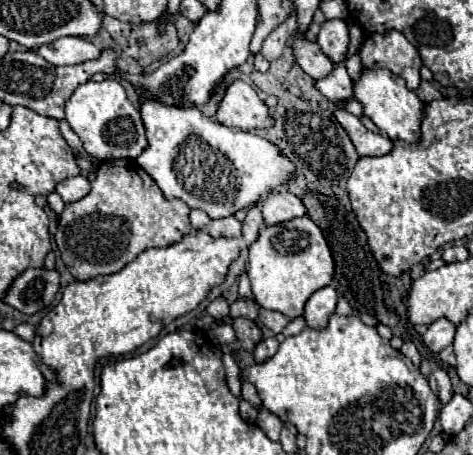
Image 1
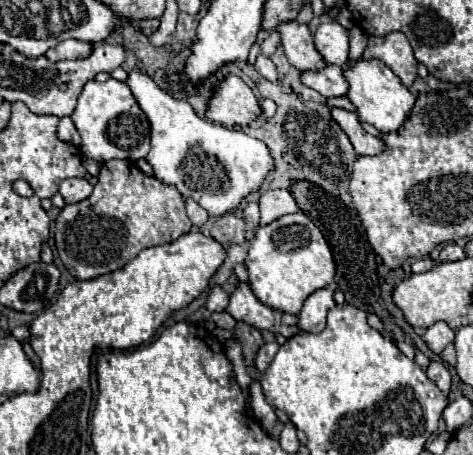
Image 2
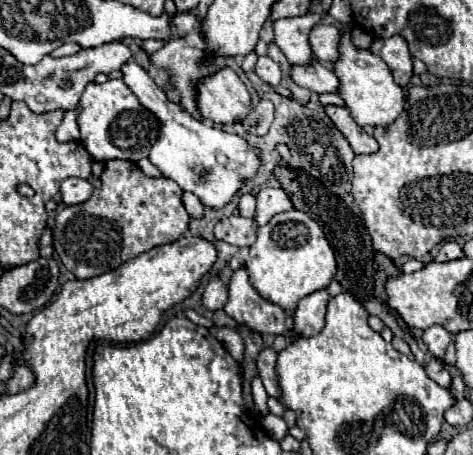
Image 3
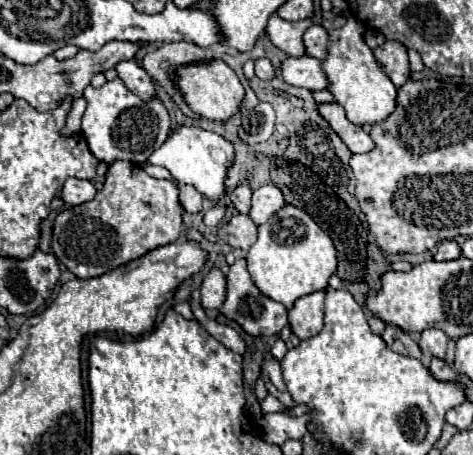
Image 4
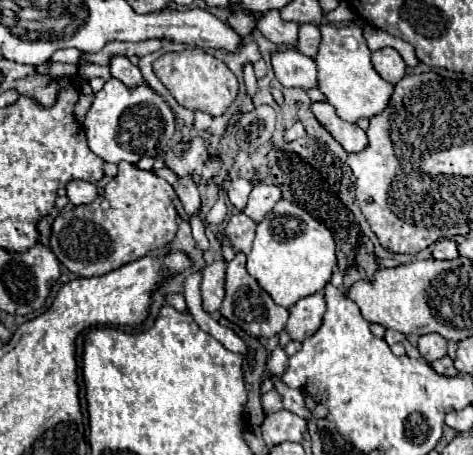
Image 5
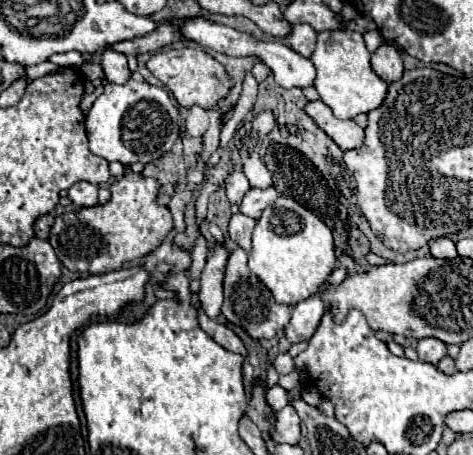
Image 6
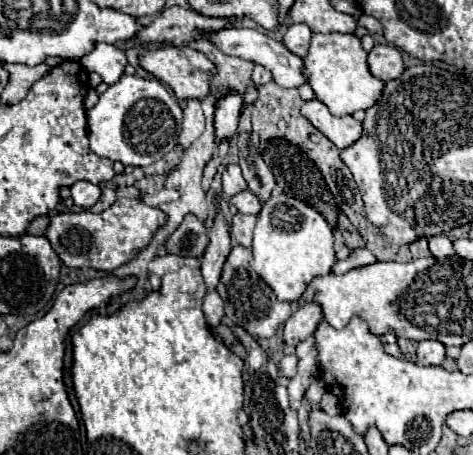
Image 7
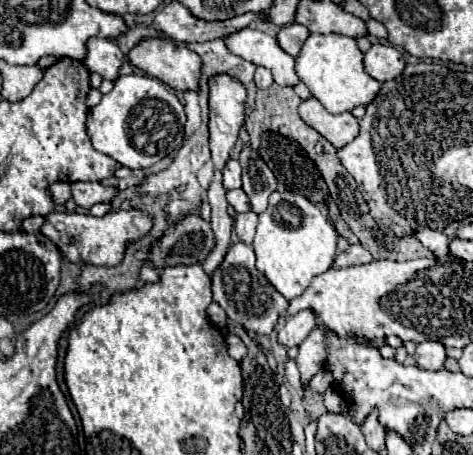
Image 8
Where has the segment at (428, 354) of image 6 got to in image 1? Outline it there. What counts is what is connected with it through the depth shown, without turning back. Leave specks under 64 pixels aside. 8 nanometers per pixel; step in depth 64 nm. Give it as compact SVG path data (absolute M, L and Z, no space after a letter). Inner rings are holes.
M438 318L438 320L434 320L434 322L428 326L428 330L426 330L426 334L422 336L422 340L424 340L424 344L426 344L434 354L438 354L444 346L452 344L454 332L456 332L456 326L454 326L448 318Z

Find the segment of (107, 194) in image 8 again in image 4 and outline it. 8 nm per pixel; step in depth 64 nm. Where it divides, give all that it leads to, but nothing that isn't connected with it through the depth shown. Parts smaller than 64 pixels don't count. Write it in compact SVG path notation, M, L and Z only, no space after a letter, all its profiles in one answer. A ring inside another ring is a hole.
M68 178L62 188L62 200L68 206L78 206L96 196L96 188L92 186L90 180L80 180L80 178Z

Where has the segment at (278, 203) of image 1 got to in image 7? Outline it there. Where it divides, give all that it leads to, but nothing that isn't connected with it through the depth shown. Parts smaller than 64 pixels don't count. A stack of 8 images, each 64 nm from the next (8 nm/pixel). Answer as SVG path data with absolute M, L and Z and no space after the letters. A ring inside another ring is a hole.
M248 190L236 194L230 202L232 202L232 204L238 208L238 212L242 212L242 214L256 214L256 216L258 216L258 212L260 212L260 208L262 208L260 198L258 198L256 194L248 192Z

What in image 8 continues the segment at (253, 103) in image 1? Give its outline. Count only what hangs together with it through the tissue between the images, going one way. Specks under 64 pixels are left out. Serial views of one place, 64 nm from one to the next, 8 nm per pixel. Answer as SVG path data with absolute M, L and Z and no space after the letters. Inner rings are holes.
M150 38L140 42L132 52L130 52L130 60L132 66L140 68L142 72L146 72L152 78L158 78L160 82L168 84L170 88L174 88L176 92L198 92L200 90L200 70L202 70L202 58L188 50L184 44L176 46L172 40L164 40L164 38Z

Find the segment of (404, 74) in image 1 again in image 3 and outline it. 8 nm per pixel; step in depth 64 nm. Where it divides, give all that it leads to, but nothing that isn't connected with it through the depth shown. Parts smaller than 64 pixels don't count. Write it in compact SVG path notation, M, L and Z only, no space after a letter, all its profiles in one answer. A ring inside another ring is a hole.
M402 36L374 38L374 42L368 50L374 56L380 56L388 64L394 80L400 86L408 86L408 82L412 78L412 56L410 56L408 44Z

